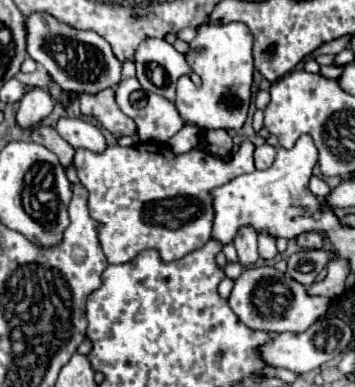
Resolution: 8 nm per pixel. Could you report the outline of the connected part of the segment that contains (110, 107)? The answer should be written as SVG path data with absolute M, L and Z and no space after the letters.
M107 89L99 95L81 95L81 113L85 117L95 117L115 139L135 135L137 127L131 117L123 115L115 101L115 91Z

